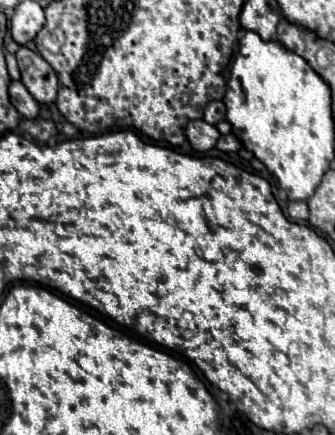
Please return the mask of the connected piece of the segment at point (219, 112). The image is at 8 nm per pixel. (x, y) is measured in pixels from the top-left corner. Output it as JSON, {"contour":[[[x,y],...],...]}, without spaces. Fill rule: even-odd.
{"contour":[[[211,101],[205,107],[205,121],[215,125],[215,123],[219,123],[223,119],[225,119],[225,103],[223,101]]]}

